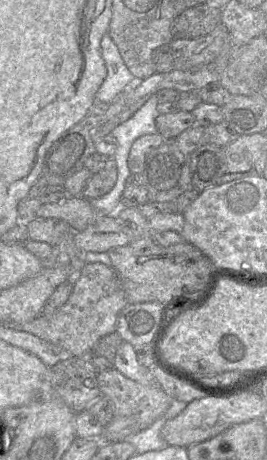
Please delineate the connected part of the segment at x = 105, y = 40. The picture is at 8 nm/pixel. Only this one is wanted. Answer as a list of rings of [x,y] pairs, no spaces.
[[[106,33],[101,40],[101,53],[107,67],[107,76],[98,89],[95,100],[110,105],[118,93],[137,80],[125,65],[109,33]]]

